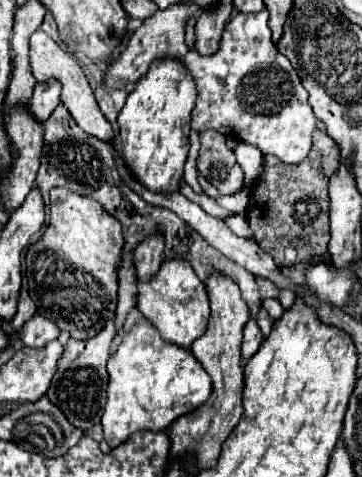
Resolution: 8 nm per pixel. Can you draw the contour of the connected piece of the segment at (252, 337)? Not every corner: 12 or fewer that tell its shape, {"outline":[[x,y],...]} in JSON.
{"outline":[[251,320],[243,330],[241,354],[245,360],[257,352],[263,340],[261,328]]}

